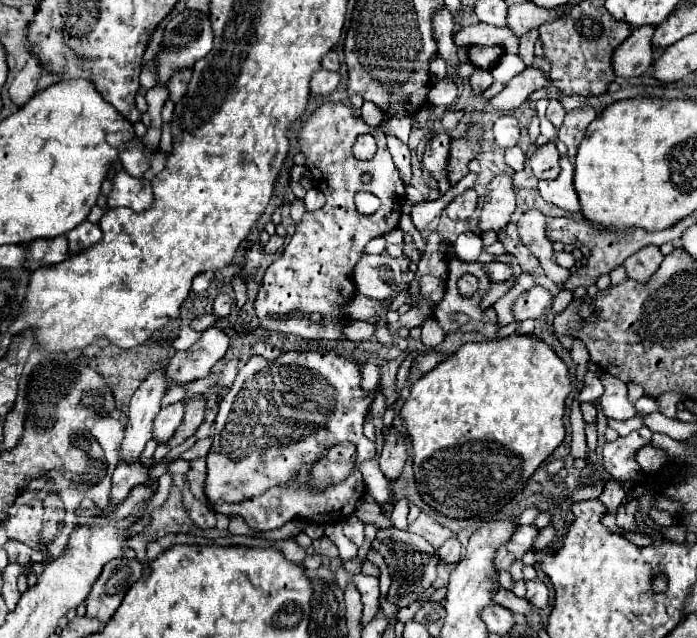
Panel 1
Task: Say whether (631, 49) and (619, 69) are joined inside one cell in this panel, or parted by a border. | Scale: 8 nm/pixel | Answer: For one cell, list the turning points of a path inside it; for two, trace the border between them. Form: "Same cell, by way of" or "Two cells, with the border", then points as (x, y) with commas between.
Same cell, by way of (626, 58)

